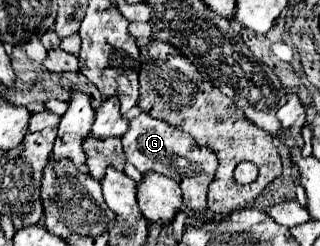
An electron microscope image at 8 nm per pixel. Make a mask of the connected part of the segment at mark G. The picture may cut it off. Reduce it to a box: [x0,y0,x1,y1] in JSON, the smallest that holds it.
[122,112,218,210]

